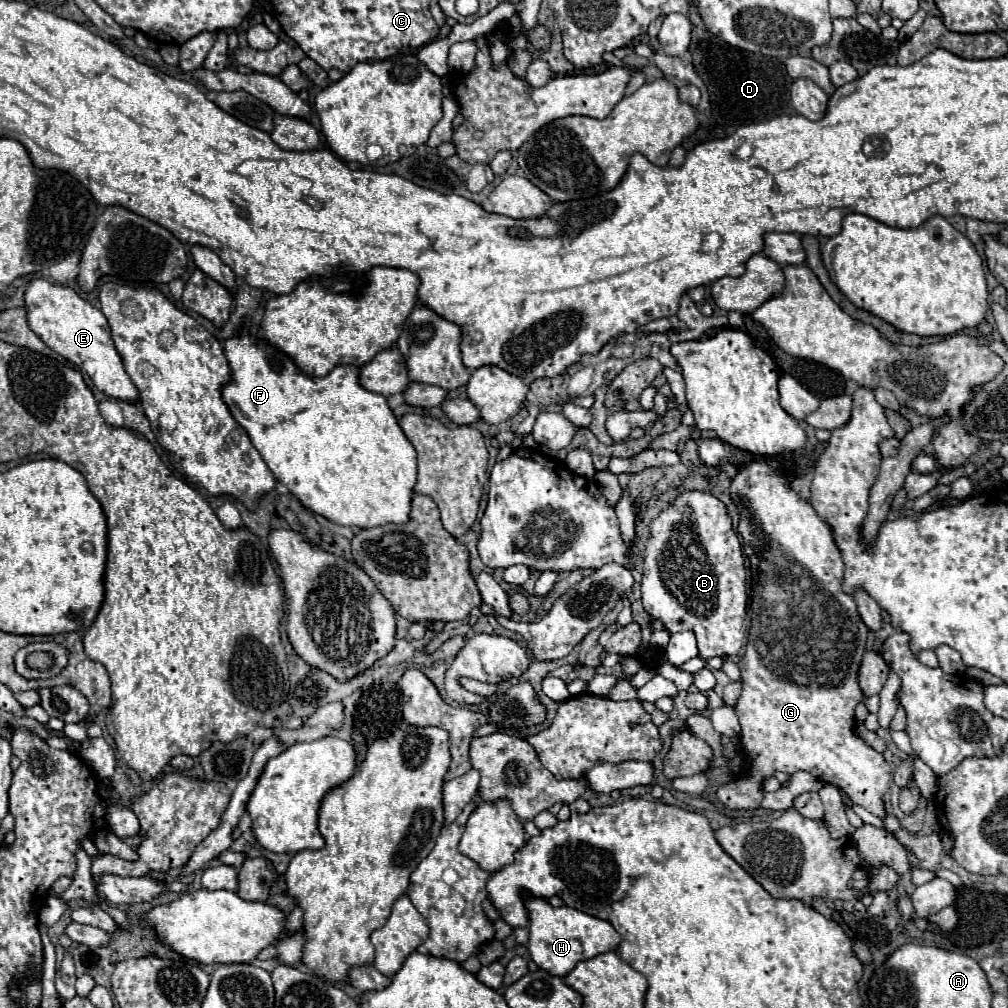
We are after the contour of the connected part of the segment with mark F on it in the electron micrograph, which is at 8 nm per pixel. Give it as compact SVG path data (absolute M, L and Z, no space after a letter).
M242 334L242 338L234 336L234 338L226 340L224 352L226 352L226 358L232 368L232 380L222 390L224 402L228 404L236 422L248 432L252 444L256 446L256 450L260 452L260 456L268 464L268 468L274 472L278 482L282 482L306 508L310 508L316 514L322 514L324 518L328 518L340 526L376 528L376 526L384 526L384 524L408 524L410 522L410 502L412 502L414 484L416 484L416 450L414 450L412 442L406 438L406 434L402 432L402 428L398 426L398 420L392 414L392 410L388 408L386 398L382 394L374 394L360 386L356 366L336 366L326 378L320 378L320 380L310 378L310 376L304 376L290 358L282 356L280 350L274 350L270 344L254 338L254 334Z

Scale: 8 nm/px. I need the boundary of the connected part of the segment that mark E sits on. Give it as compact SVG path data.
M32 280L26 290L26 310L30 328L60 356L86 372L94 386L110 398L136 404L140 394L124 370L124 362L110 336L110 326L102 310L82 300L70 286L52 284L48 280Z

